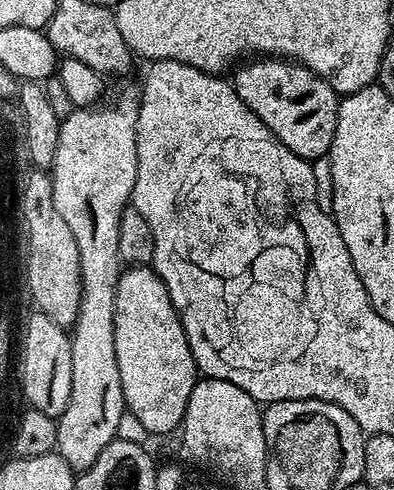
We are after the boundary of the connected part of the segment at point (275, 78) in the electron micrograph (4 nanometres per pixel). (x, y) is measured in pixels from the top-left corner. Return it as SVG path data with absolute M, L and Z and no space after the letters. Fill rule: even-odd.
M251 59L240 64L234 73L233 84L245 107L249 107L293 155L313 162L330 154L341 97L325 79L291 59Z

